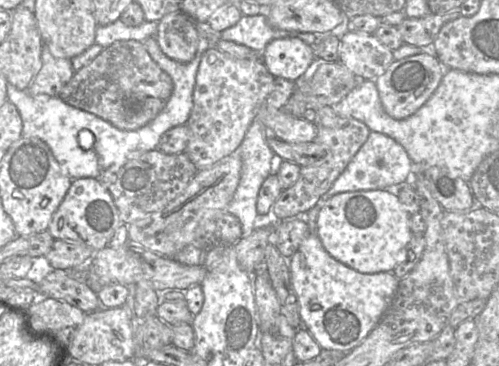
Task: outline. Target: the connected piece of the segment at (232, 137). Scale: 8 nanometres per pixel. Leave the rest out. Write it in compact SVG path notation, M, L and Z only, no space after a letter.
M217 47L206 50L196 75L193 108L186 122L190 129L190 139L184 150L198 170L213 165L238 149L257 117L259 108L272 91L275 78L260 55L238 59Z

